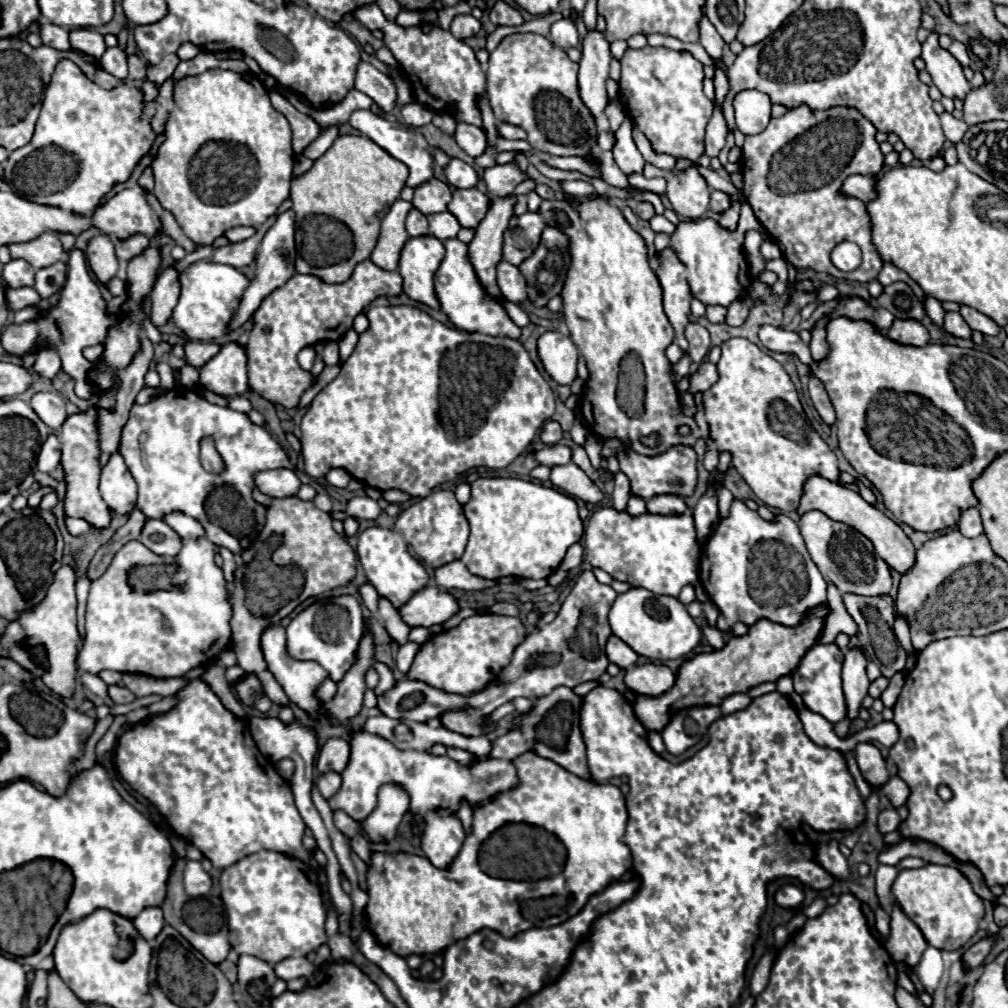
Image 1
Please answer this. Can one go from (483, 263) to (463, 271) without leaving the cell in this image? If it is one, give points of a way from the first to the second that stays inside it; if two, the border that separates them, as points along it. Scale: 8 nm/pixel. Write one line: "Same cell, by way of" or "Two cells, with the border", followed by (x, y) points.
Two cells, with the border (468, 245), (472, 266), (474, 266), (480, 282), (484, 285), (487, 295), (503, 300)

